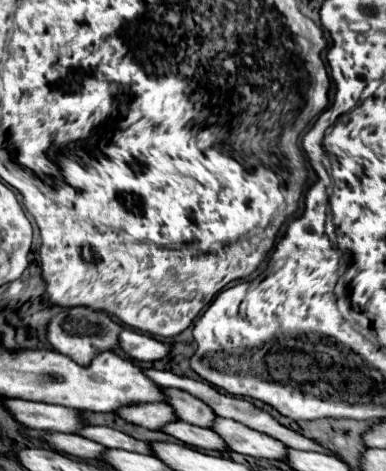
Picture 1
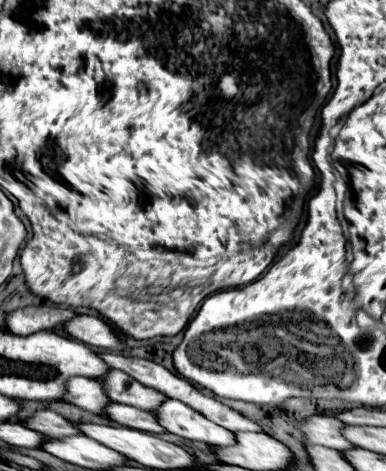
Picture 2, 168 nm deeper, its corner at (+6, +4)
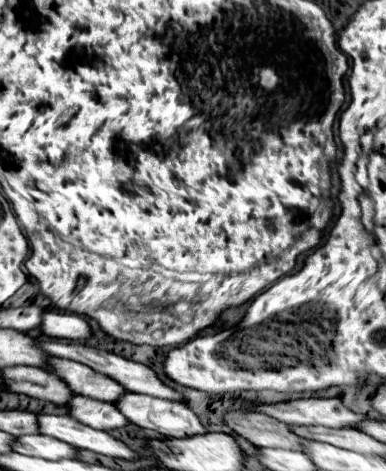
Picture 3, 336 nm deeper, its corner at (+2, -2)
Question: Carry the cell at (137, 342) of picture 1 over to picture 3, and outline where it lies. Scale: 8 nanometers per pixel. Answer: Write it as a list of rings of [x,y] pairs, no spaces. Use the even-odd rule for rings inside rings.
[[[44,310],[40,330],[50,338],[64,338],[70,342],[84,342],[90,338],[90,326],[82,316],[62,314],[56,310]]]

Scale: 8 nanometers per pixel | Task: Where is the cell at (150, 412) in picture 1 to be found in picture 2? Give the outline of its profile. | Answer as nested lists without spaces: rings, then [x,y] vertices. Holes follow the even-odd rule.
[[[72,378],[72,384],[68,384],[68,402],[100,416],[104,416],[104,410],[112,404],[102,384],[84,378]]]

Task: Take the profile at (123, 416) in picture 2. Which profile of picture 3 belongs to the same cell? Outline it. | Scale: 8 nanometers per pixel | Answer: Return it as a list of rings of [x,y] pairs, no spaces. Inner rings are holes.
[[[76,394],[70,404],[68,404],[68,414],[96,430],[112,430],[112,428],[122,428],[128,424],[128,420],[116,410],[114,404],[110,402],[100,402],[88,396]]]

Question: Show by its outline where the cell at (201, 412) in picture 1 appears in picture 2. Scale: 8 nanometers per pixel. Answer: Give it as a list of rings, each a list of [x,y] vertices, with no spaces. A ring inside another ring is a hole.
[[[114,370],[112,376],[108,376],[108,384],[102,384],[102,386],[106,388],[108,396],[114,402],[136,406],[140,410],[154,412],[168,400],[168,396],[164,396],[162,392],[148,388],[144,384],[138,384],[138,380],[134,380],[132,376],[120,370]]]

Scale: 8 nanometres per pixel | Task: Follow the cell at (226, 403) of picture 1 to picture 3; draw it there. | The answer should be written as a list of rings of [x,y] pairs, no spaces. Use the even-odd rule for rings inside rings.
[[[40,340],[38,342],[40,350],[44,350],[46,354],[50,356],[58,356],[58,358],[68,358],[68,360],[74,360],[74,362],[80,362],[80,364],[86,364],[90,366],[92,370],[100,372],[100,374],[106,374],[108,378],[112,378],[114,382],[120,382],[120,386],[124,386],[128,392],[140,392],[140,394],[148,394],[148,396],[158,396],[158,398],[172,398],[172,400],[182,400],[182,396],[178,392],[174,392],[172,388],[168,388],[166,384],[162,384],[158,380],[158,376],[144,364],[138,364],[138,362],[132,362],[132,360],[126,360],[122,356],[116,356],[112,352],[106,352],[106,350],[100,350],[100,348],[92,348],[88,344],[82,344],[82,342],[56,342],[56,340]]]

